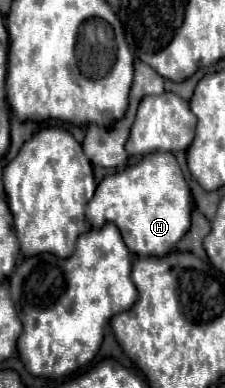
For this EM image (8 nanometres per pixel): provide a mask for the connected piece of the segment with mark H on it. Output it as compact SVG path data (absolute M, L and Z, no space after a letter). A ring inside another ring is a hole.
M153 152L135 166L127 166L99 182L93 200L87 204L87 220L93 228L107 222L115 224L127 248L137 256L165 256L189 230L191 206L191 192L175 156L171 152Z

